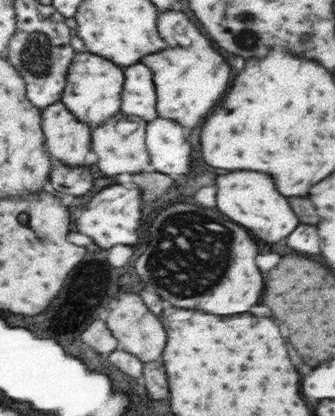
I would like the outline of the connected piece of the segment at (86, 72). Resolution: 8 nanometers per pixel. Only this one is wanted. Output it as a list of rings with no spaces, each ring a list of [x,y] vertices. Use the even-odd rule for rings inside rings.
[[[79,53],[75,63],[71,65],[69,73],[69,83],[63,95],[63,103],[77,115],[79,121],[89,123],[93,129],[105,127],[115,119],[117,115],[123,113],[123,101],[125,101],[125,91],[127,91],[127,73],[123,67],[117,63],[95,55],[95,53]]]

